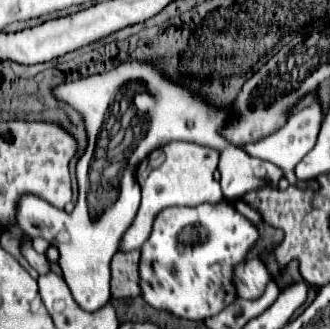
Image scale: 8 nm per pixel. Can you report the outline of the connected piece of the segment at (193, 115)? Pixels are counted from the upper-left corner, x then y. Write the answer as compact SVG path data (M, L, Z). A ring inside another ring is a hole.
M130 61L130 63L122 63L122 65L114 67L108 73L100 73L100 75L92 75L92 77L86 77L86 79L80 79L80 81L58 85L54 89L54 97L72 105L74 109L78 109L84 115L84 121L86 121L88 149L80 157L78 167L76 167L78 189L80 189L78 203L76 203L72 213L66 213L66 211L60 211L60 209L48 205L46 201L42 201L36 195L24 195L20 199L20 205L18 205L18 225L30 237L44 237L48 243L58 247L64 281L70 287L74 301L88 313L102 309L110 301L110 259L118 251L120 239L126 233L126 229L132 225L136 211L140 207L140 185L136 183L134 173L136 173L140 159L144 159L150 151L154 151L156 147L162 147L162 145L166 145L168 141L174 141L174 139L176 141L190 141L190 143L198 143L198 145L208 145L208 147L218 149L222 153L220 165L218 165L218 171L222 173L220 185L222 185L222 193L224 193L226 199L242 197L248 191L260 189L264 185L276 187L280 177L282 177L282 171L276 165L262 161L262 159L256 159L256 157L250 157L240 147L230 145L228 141L224 141L218 135L220 127L224 127L228 117L230 117L230 113L228 113L230 107L216 109L212 105L206 105L206 101L200 99L196 93L192 93L186 87L180 87L178 83L166 79L152 63Z

